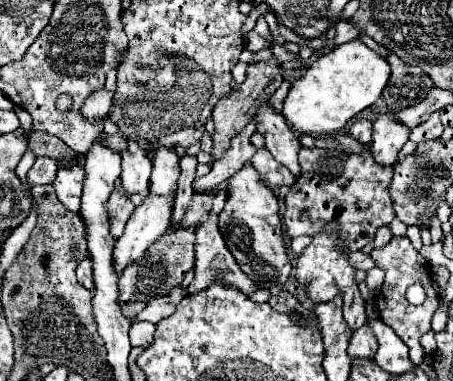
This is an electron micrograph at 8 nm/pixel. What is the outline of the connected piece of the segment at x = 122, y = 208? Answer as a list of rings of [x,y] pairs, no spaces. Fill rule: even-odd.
[[[113,190],[113,194],[109,196],[109,204],[107,204],[107,212],[109,212],[109,222],[111,222],[111,234],[115,238],[119,238],[125,230],[125,224],[129,220],[129,216],[133,214],[135,206],[129,200],[127,194]]]

